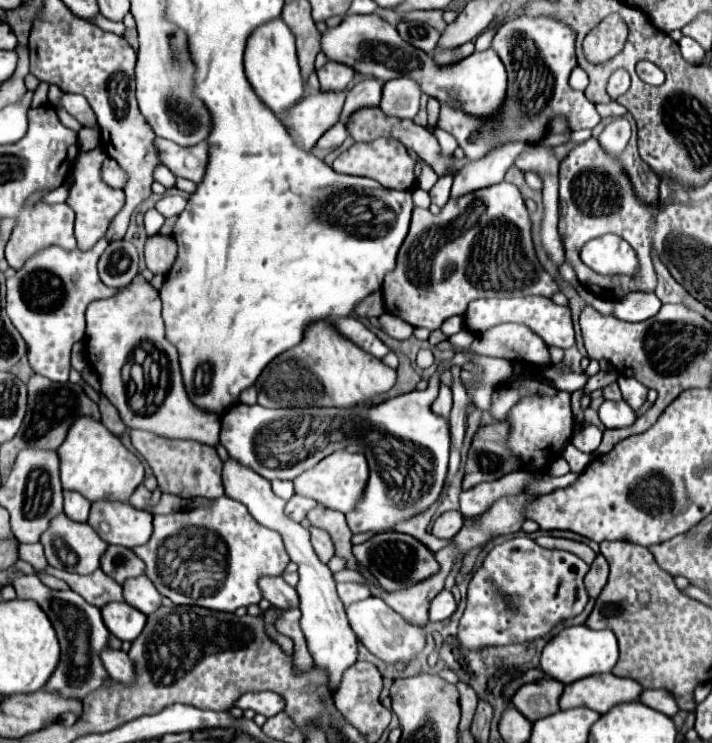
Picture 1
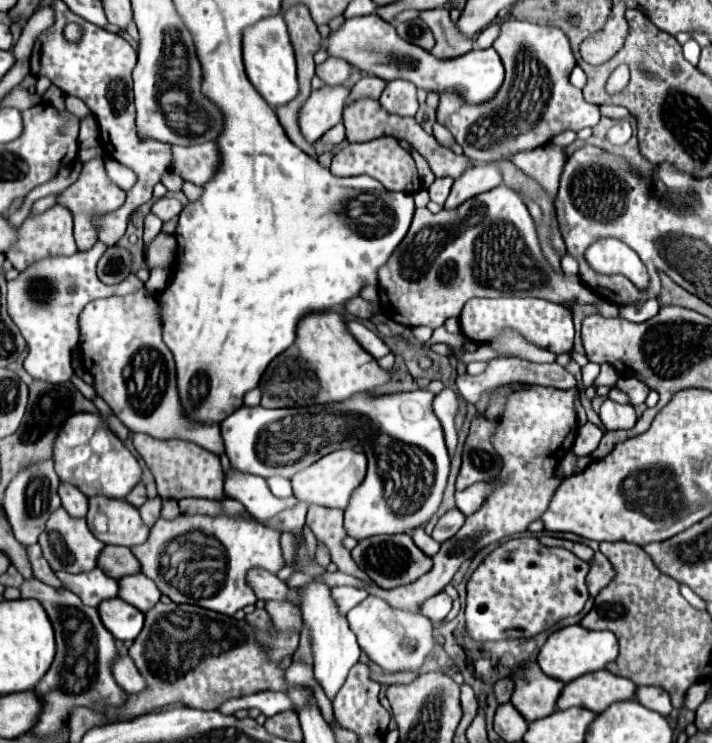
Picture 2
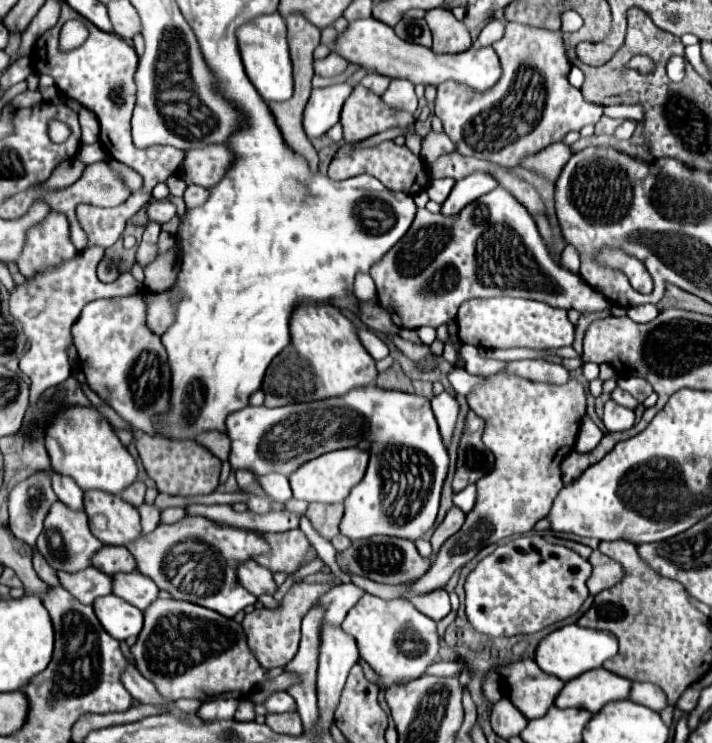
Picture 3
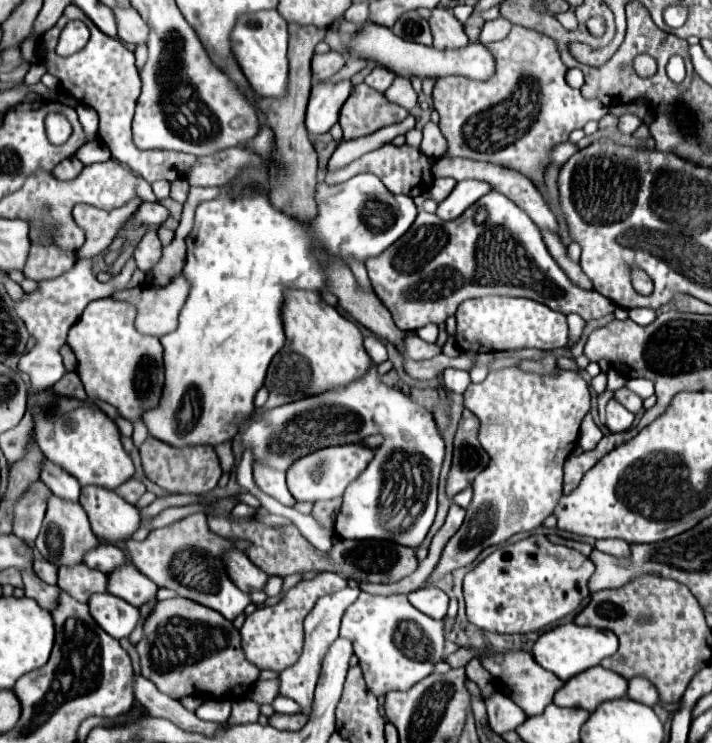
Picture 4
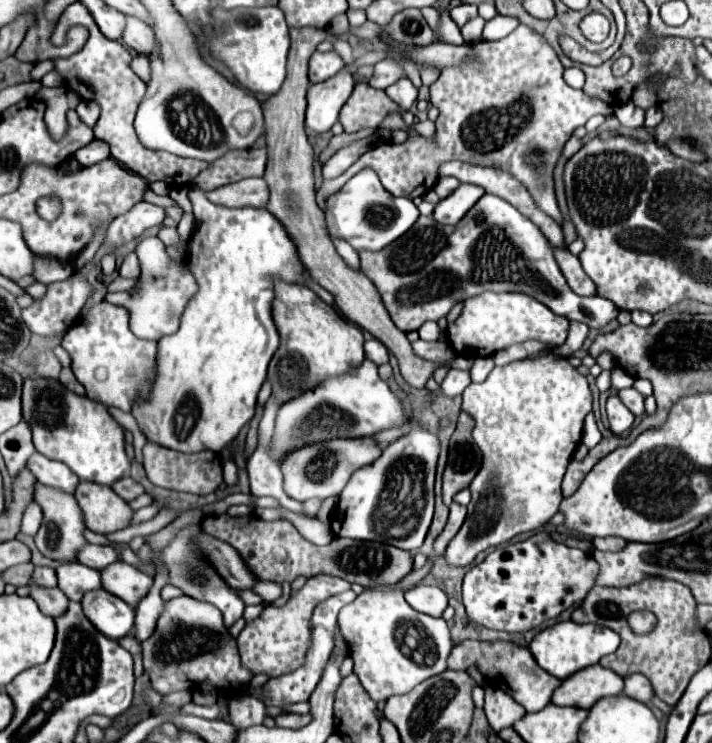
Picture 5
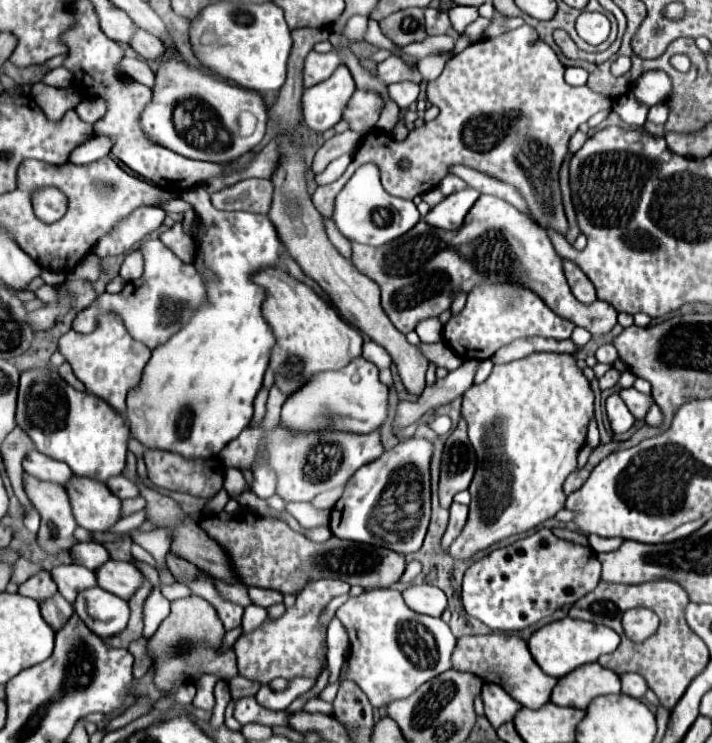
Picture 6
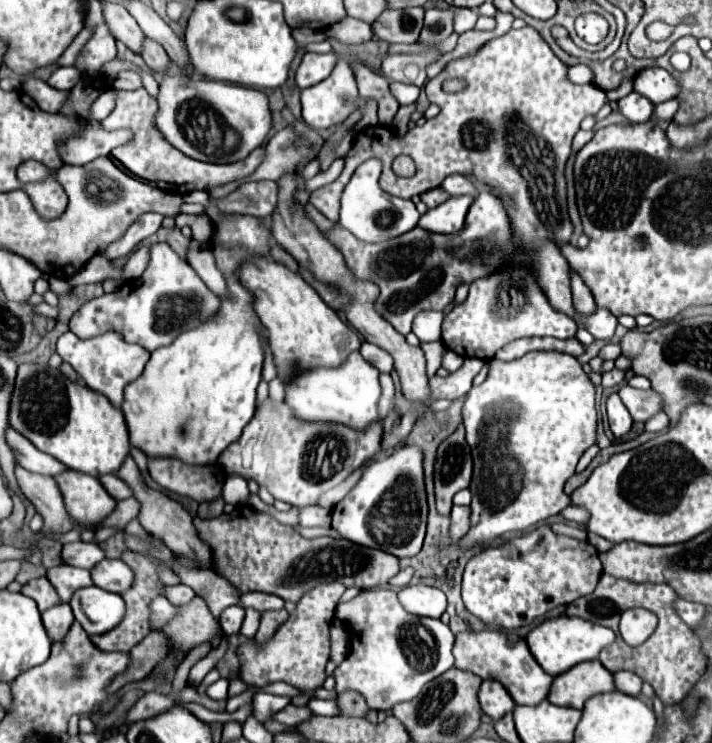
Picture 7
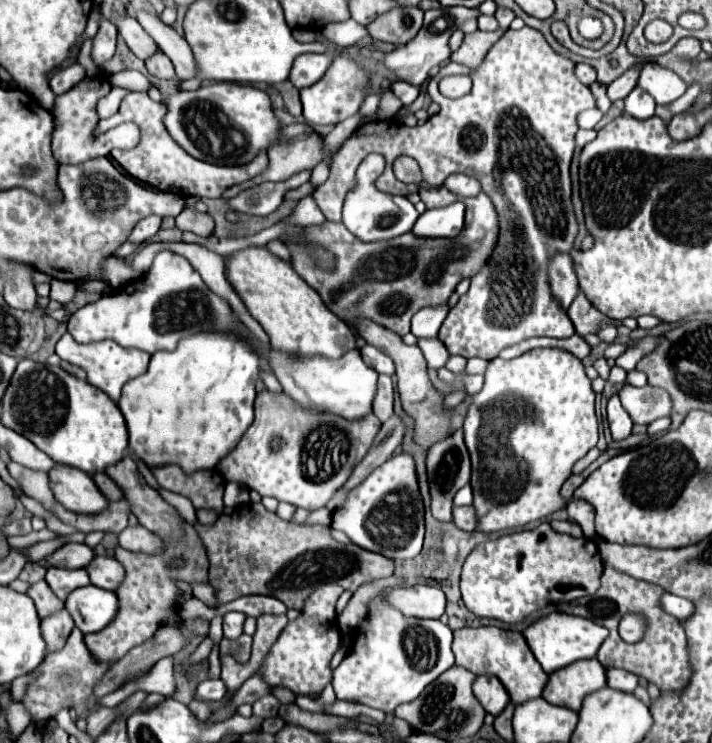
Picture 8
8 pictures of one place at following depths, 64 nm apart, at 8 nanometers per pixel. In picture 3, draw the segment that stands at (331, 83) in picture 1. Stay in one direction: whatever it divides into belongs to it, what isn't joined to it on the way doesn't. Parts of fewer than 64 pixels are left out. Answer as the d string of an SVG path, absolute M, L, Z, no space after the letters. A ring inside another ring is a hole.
M328 54L324 60L316 60L314 62L314 72L322 78L334 78L340 76L346 70L348 62L344 58L338 58L338 54Z

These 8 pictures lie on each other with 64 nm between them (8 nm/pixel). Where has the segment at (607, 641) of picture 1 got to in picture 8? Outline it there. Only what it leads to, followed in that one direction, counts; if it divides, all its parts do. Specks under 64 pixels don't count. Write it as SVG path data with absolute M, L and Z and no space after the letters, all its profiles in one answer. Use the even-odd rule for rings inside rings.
M554 612L554 614L548 614L548 616L540 618L532 626L528 626L524 630L524 638L526 638L530 650L534 652L536 660L544 668L544 672L552 674L560 668L570 666L572 662L586 660L586 658L596 658L598 648L608 638L608 630L604 626L598 626L598 624L586 620L586 618Z

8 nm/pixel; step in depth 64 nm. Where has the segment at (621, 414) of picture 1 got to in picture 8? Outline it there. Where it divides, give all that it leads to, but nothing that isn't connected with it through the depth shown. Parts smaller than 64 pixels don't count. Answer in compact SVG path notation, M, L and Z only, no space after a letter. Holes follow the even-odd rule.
M616 394L608 400L608 424L614 440L624 440L632 432L632 418L622 408L620 398Z

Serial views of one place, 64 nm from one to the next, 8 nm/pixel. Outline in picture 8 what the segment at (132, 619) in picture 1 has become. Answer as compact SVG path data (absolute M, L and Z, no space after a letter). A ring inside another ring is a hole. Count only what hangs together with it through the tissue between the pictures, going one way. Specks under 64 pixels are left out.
M90 584L70 594L66 610L70 610L70 616L84 634L92 634L104 630L116 618L120 606L114 592L106 592L104 588Z

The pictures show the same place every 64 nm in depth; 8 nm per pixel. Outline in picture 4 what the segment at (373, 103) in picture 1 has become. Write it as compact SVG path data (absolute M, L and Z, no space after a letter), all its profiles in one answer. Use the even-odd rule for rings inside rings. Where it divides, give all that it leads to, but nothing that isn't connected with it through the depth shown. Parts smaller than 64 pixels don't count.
M376 66L376 68L364 78L364 82L366 82L370 88L378 90L378 92L386 92L394 78L396 78L396 76L390 74L390 70L382 70L380 66Z

